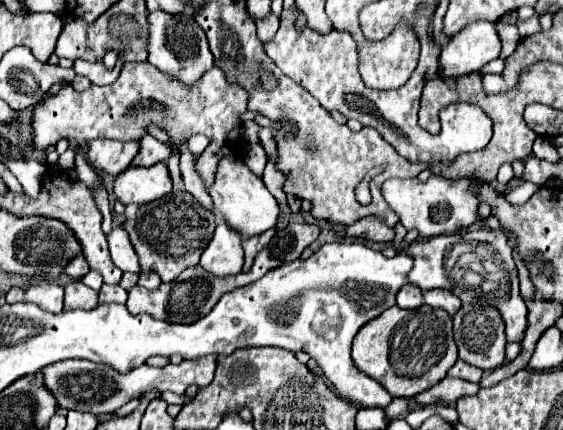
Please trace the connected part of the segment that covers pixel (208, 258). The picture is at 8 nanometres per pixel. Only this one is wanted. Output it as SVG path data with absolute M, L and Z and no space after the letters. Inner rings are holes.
M220 221L216 227L216 233L208 247L202 253L200 259L202 269L216 277L230 277L238 275L244 265L244 253L242 253L242 237L234 233L226 221Z

